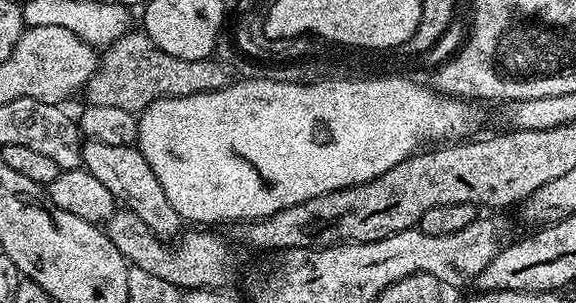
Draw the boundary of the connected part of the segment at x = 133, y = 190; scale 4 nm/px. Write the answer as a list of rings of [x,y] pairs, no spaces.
[[[89,140],[83,141],[82,166],[89,174],[96,176],[96,180],[100,180],[100,184],[104,184],[104,188],[108,188],[108,192],[112,192],[114,199],[125,209],[140,216],[140,220],[144,220],[144,224],[152,228],[157,238],[174,240],[183,233],[184,219],[178,215],[176,208],[172,208],[168,195],[164,193],[164,187],[160,185],[160,180],[156,180],[156,172],[152,172],[148,160],[144,160],[137,145],[116,147]]]

